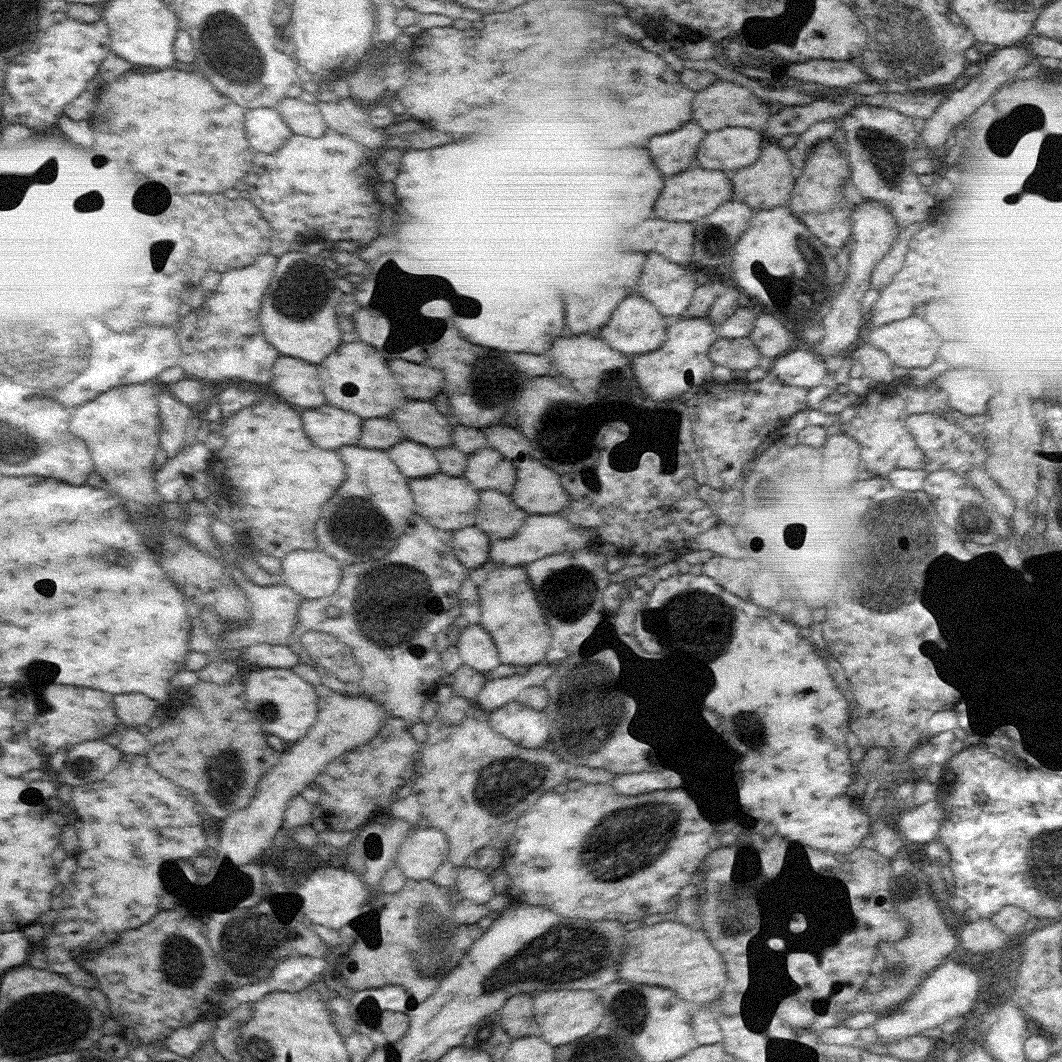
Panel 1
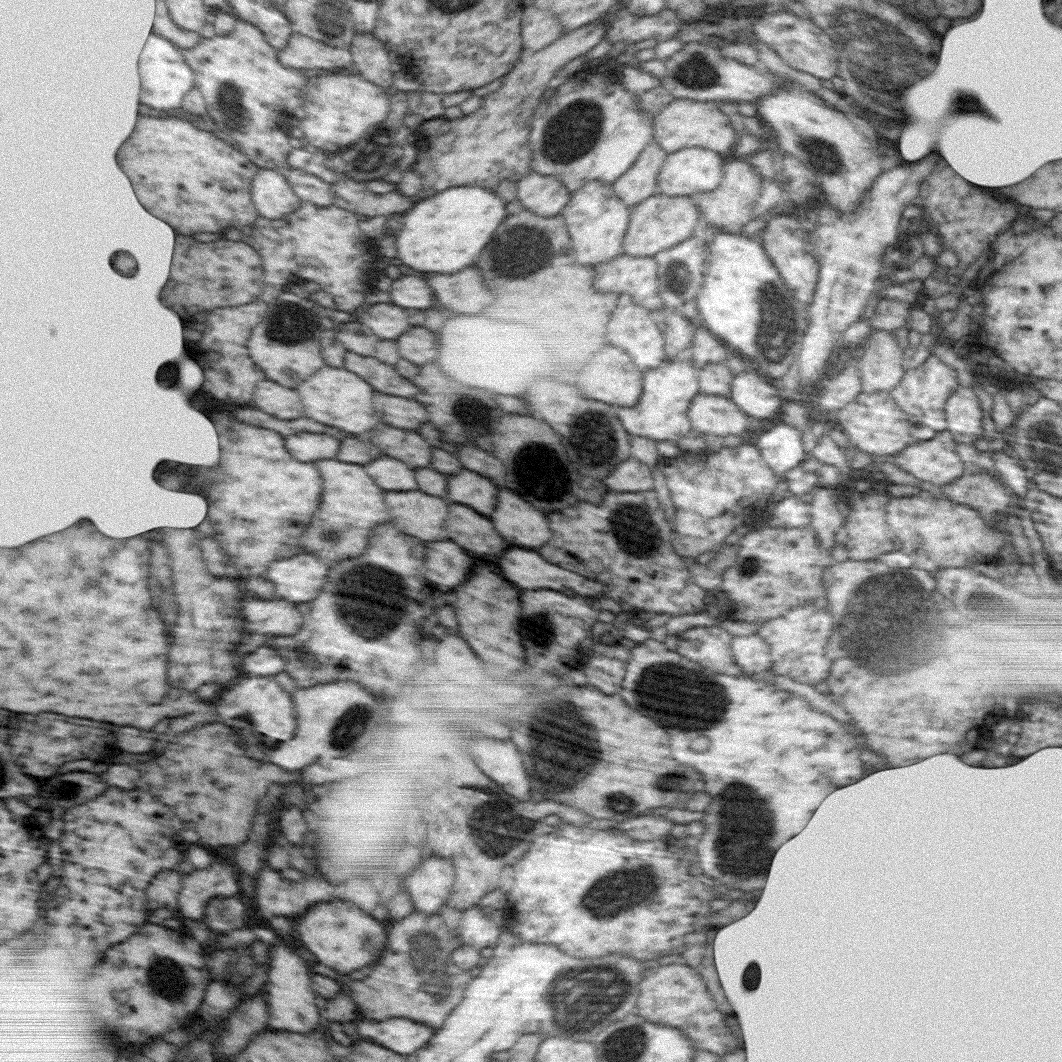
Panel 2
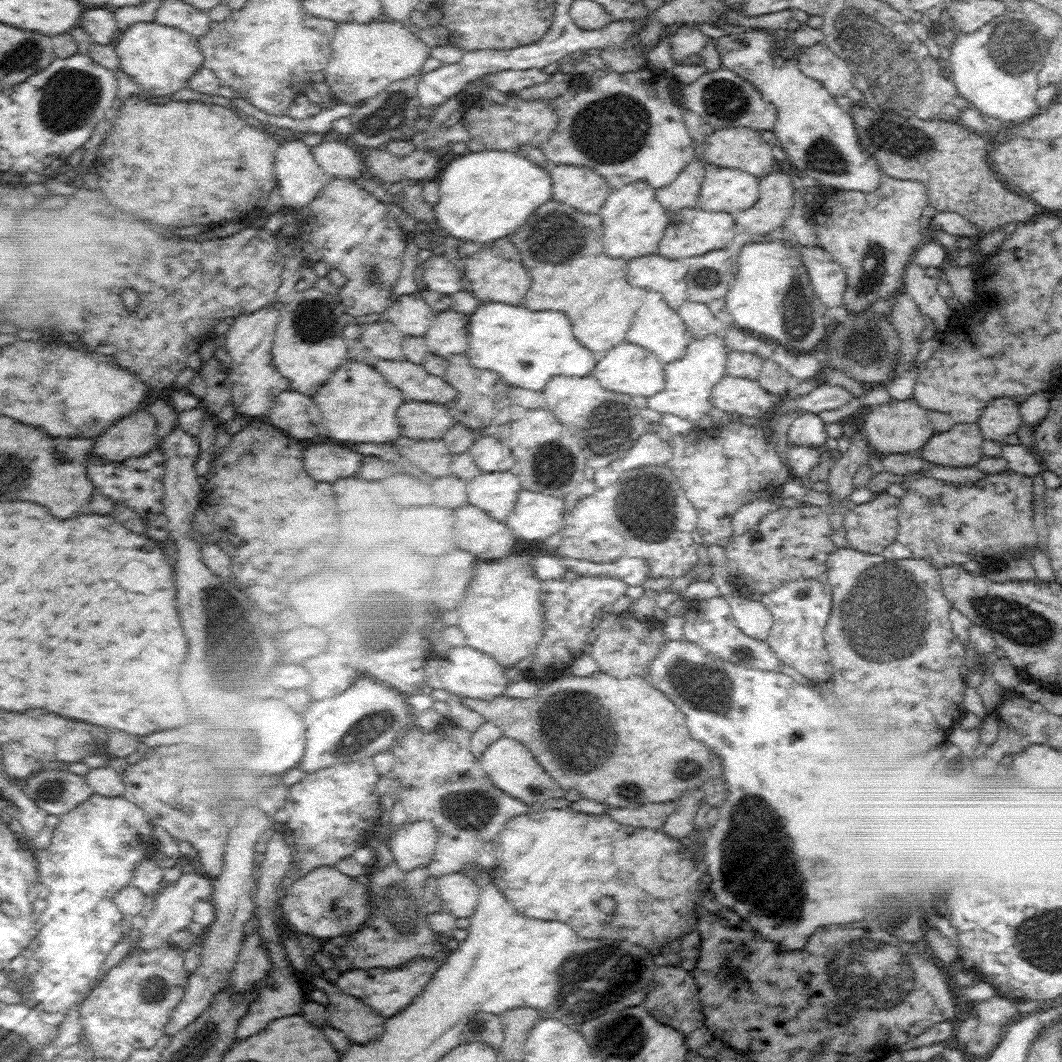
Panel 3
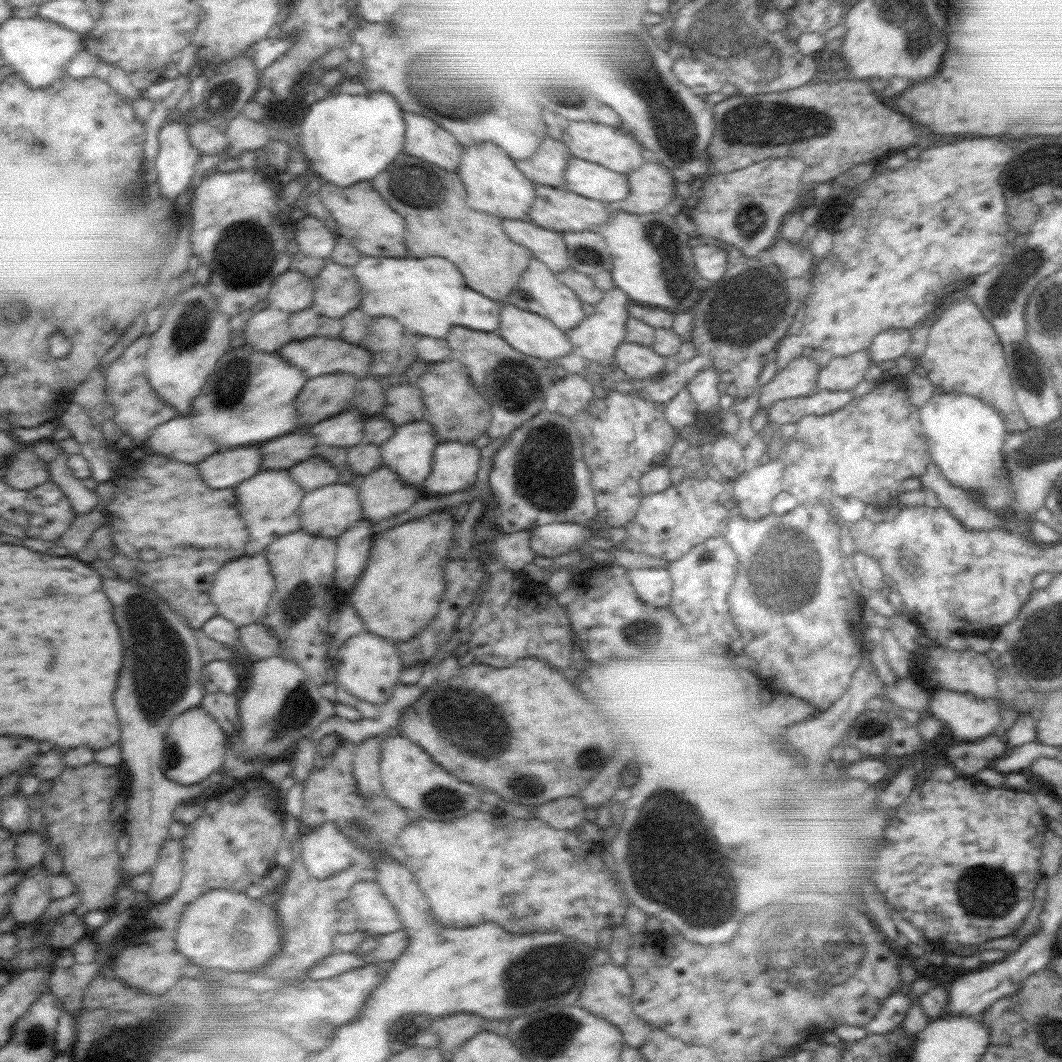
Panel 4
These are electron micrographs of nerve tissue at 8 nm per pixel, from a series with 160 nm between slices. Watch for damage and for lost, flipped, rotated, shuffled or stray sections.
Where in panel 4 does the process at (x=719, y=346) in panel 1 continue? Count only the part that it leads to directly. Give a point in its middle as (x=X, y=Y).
(x=634, y=362)

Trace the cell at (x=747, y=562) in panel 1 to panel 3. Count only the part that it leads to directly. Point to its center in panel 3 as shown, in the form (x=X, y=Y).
(x=710, y=622)

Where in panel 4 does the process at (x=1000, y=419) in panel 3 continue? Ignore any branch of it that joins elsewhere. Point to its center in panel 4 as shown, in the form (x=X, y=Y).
(x=893, y=344)

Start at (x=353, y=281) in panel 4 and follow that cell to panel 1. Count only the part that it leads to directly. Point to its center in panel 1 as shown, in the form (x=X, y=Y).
(x=435, y=308)

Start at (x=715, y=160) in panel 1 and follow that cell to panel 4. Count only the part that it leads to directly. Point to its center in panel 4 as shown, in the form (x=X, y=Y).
(x=593, y=181)

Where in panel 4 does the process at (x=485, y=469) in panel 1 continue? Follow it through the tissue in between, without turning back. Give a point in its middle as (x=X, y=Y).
(x=411, y=451)

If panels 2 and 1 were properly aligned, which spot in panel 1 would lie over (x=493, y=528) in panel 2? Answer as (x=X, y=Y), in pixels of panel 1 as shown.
(x=515, y=498)

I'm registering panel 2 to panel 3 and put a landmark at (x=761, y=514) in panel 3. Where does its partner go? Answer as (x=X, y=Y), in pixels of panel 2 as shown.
(x=751, y=537)

